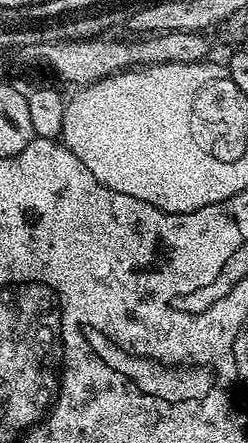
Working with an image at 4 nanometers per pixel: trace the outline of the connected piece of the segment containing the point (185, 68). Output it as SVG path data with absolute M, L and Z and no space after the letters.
M203 63L201 64L161 64L151 67L140 67L138 70L118 72L95 84L80 87L75 97L66 101L65 122L63 123L62 143L66 144L74 156L85 162L87 169L105 186L117 190L121 194L129 194L133 198L141 198L141 202L149 202L157 206L162 212L192 212L201 210L210 204L216 204L224 200L229 194L227 188L227 176L229 170L223 164L215 164L211 156L203 156L203 152L195 152L195 144L191 144L191 136L187 136L187 100L191 100L191 92L203 84Z

